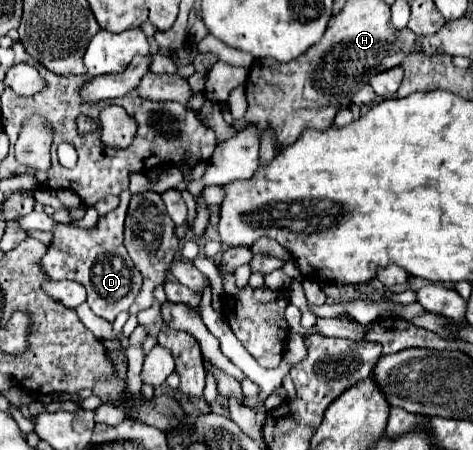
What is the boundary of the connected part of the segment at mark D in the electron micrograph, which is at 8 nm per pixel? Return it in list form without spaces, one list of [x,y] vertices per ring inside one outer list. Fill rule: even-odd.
[[[129,189],[123,191],[123,195],[119,195],[119,207],[99,217],[99,225],[93,231],[83,231],[59,223],[53,231],[53,241],[41,261],[43,271],[47,271],[51,279],[69,279],[81,283],[87,289],[87,303],[91,311],[111,323],[121,311],[127,311],[131,307],[143,285],[143,277],[139,275],[139,271],[135,271],[135,265],[131,263],[131,257],[123,247],[123,221],[129,197]]]

